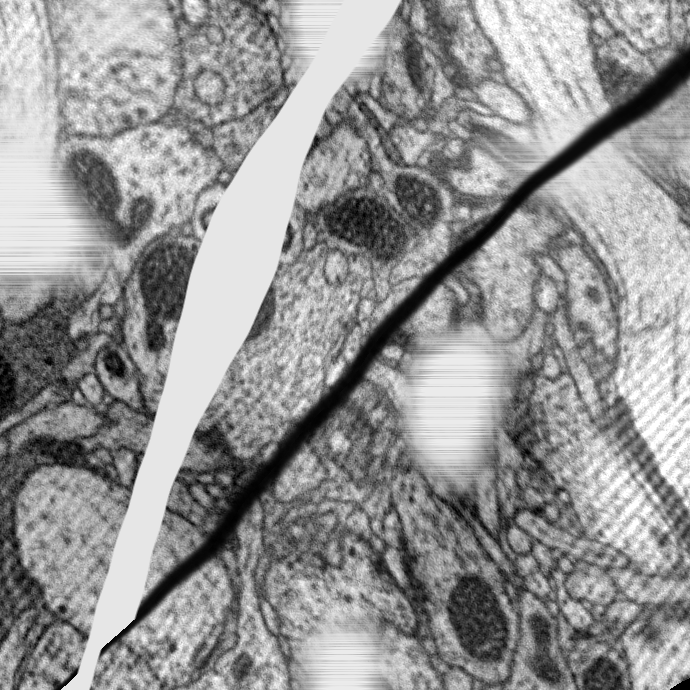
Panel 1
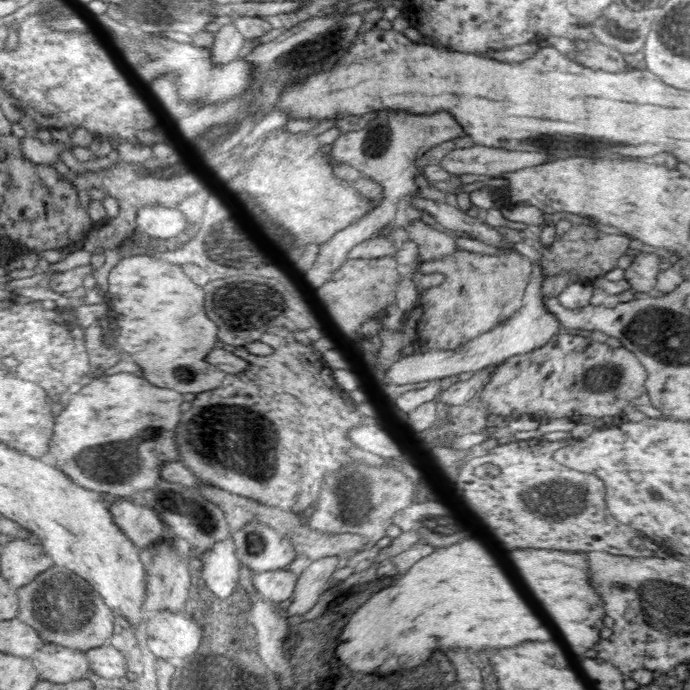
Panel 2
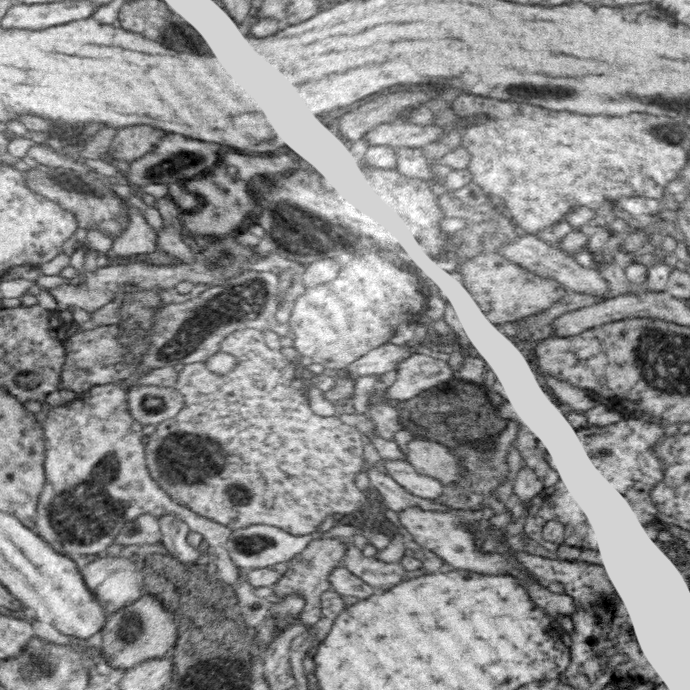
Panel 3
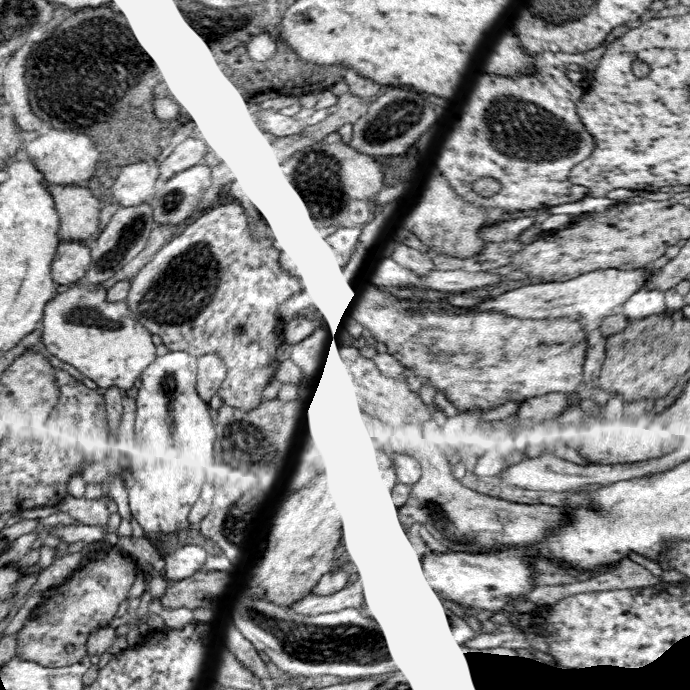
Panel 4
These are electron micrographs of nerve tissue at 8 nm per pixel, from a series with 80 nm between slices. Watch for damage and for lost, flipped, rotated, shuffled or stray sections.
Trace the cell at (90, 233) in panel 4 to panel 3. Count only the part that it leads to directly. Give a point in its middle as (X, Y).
(139, 633)

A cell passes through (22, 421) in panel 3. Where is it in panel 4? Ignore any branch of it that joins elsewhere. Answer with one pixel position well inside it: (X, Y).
(18, 403)

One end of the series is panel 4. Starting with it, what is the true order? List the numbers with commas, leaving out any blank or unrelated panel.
4, 2, 1, 3

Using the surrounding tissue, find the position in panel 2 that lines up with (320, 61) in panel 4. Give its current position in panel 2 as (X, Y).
(374, 602)

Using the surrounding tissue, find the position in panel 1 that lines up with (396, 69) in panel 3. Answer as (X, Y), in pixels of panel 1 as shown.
(628, 288)

